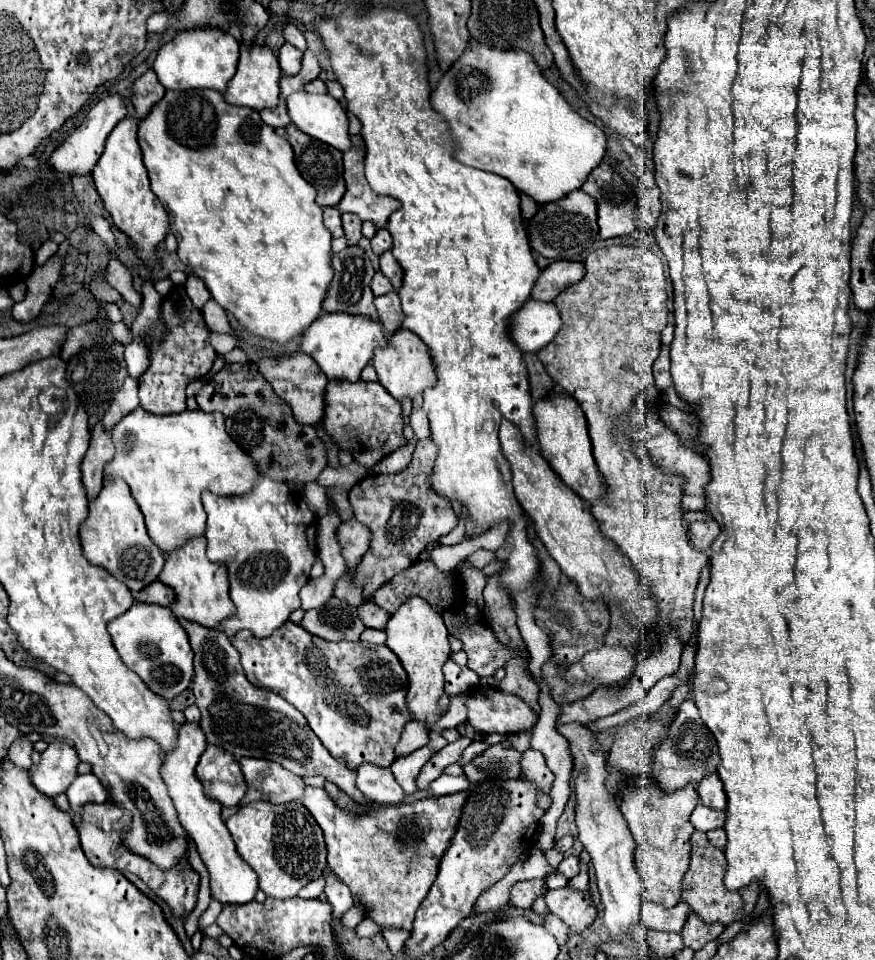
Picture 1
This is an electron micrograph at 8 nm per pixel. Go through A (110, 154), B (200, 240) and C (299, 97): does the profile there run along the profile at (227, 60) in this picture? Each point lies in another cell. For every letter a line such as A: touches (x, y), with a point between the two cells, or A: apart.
A: apart
B: touches (196, 88)
C: apart

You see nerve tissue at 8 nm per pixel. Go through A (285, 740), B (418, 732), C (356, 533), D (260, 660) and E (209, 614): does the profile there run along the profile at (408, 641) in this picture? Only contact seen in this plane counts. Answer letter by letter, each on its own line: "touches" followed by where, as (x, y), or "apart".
A: apart
B: touches (422, 719)
C: apart
D: touches (406, 675)
E: apart

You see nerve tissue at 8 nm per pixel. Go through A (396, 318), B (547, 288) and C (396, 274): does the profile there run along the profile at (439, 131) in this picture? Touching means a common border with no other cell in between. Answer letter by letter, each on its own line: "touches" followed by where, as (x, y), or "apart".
A: touches (401, 309)
B: touches (535, 283)
C: touches (400, 267)

